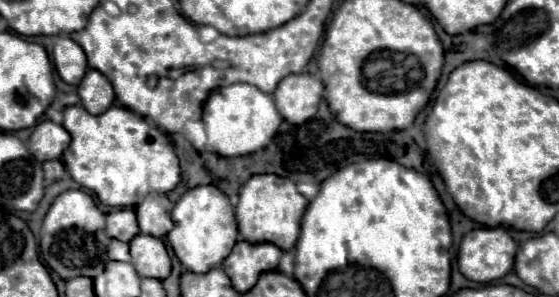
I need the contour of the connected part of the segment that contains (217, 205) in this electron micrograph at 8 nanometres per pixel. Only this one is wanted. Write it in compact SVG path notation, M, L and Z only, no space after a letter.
M197 186L187 190L175 204L171 216L175 228L167 234L167 240L173 246L179 262L191 272L201 274L215 266L221 266L237 242L233 208L229 204L229 198L215 186Z

